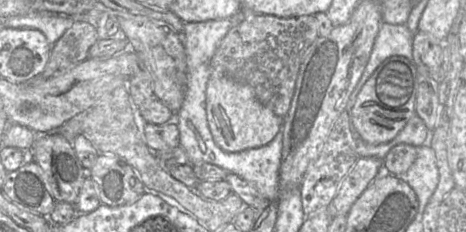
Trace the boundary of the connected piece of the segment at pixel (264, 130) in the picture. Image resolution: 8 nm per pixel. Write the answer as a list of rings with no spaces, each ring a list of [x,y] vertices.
[[[221,72],[212,73],[207,83],[206,112],[214,141],[226,152],[263,147],[283,128],[283,119],[258,101],[252,87]]]

